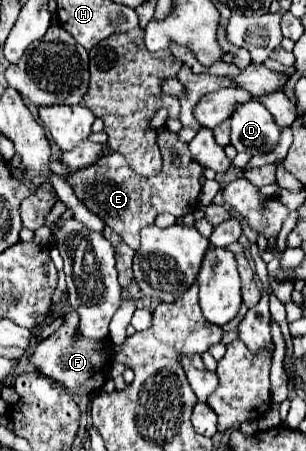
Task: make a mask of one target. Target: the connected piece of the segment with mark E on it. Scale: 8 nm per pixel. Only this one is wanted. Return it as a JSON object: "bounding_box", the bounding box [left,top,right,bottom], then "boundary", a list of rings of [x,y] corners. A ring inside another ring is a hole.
{"bounding_box":[67,127,203,251],"boundary":[[[160,127],[157,135],[159,135],[159,137],[157,137],[157,143],[163,157],[163,169],[161,169],[161,173],[155,175],[155,177],[141,177],[141,175],[137,175],[137,173],[129,167],[129,163],[125,161],[123,155],[113,153],[113,155],[101,159],[99,163],[91,165],[91,167],[87,167],[87,169],[83,169],[83,171],[73,173],[73,175],[67,179],[69,185],[73,187],[75,195],[83,201],[83,205],[85,205],[87,209],[91,209],[95,215],[99,215],[99,217],[105,221],[105,225],[109,225],[115,233],[119,233],[119,237],[121,237],[131,249],[135,249],[135,251],[137,251],[137,247],[139,247],[139,231],[141,231],[141,227],[153,225],[153,221],[155,221],[155,217],[157,217],[159,213],[173,213],[175,217],[185,217],[189,211],[193,211],[193,207],[197,207],[199,191],[201,191],[201,187],[199,187],[199,177],[201,177],[201,173],[203,173],[203,167],[189,155],[187,143],[183,143],[183,141],[177,137],[177,133],[169,131],[167,127]],[[174,150],[181,155],[181,165],[179,165],[179,167],[173,162],[172,153]]]}

